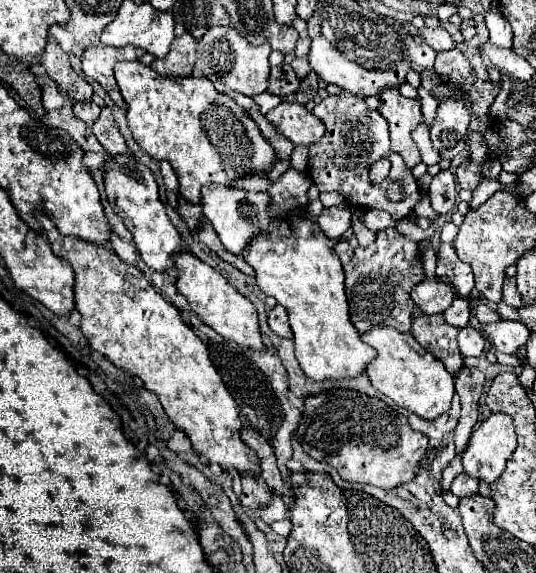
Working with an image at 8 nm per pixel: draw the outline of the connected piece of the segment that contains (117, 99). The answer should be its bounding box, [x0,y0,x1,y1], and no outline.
[82,44,146,110]

